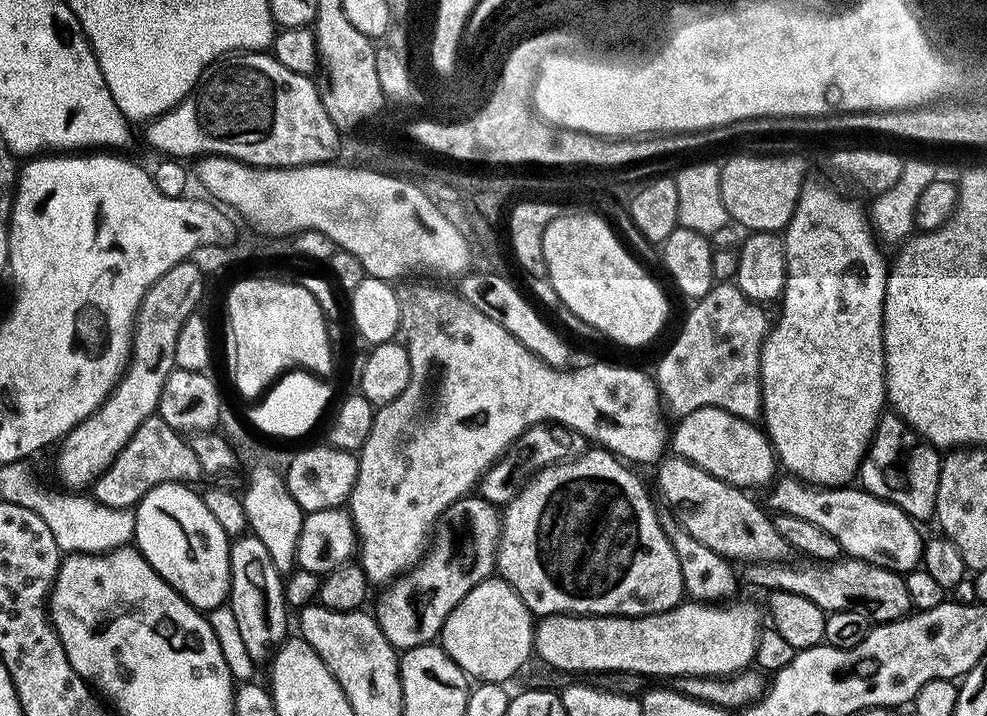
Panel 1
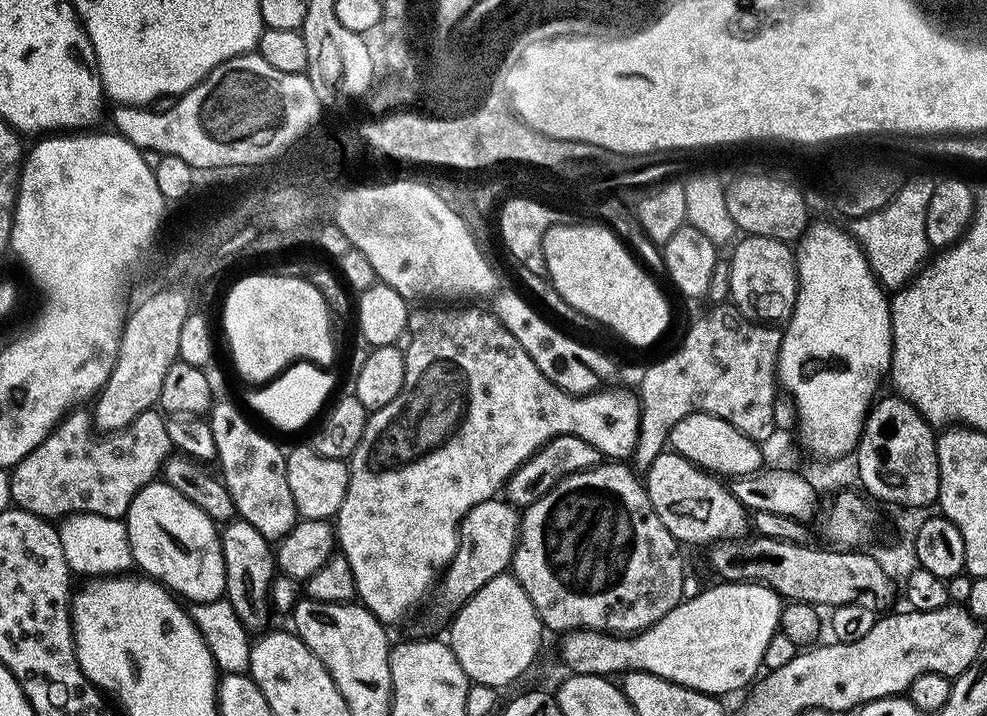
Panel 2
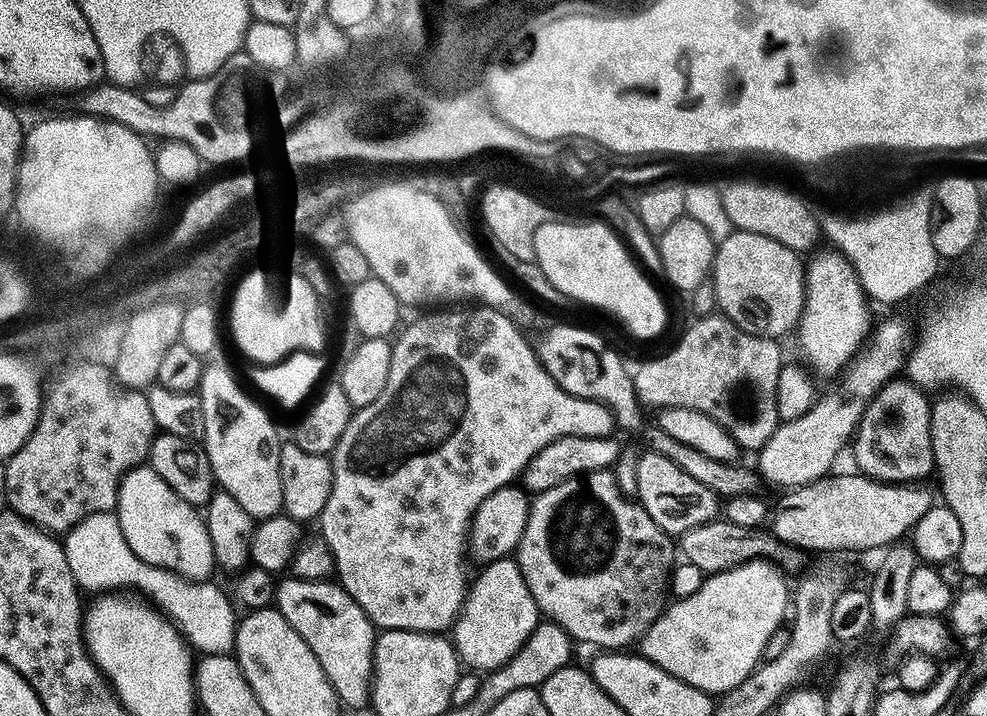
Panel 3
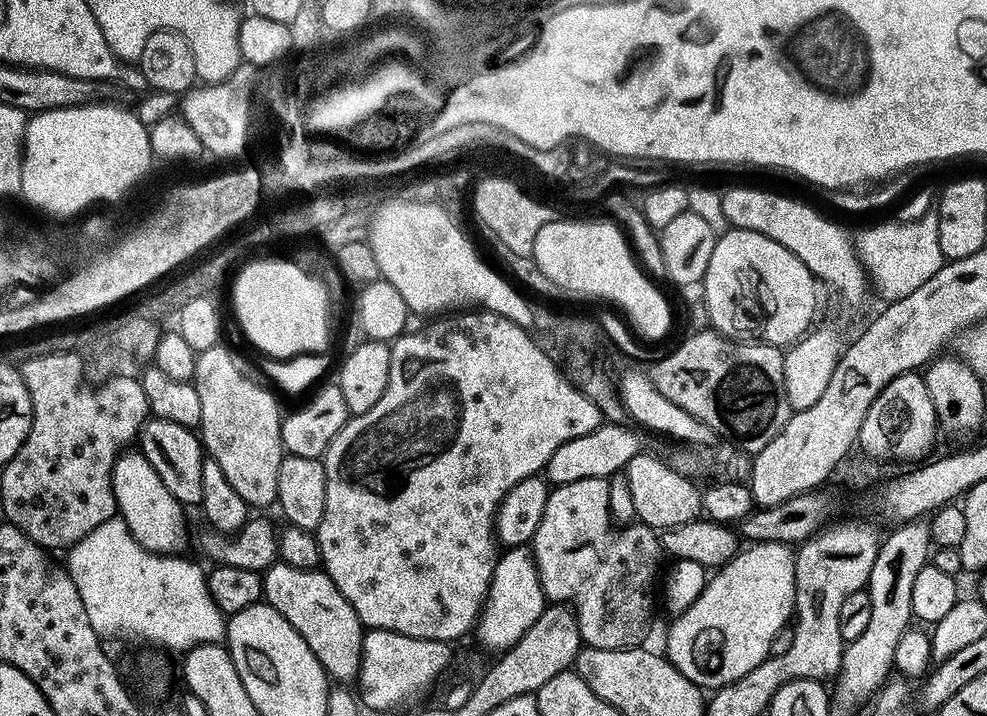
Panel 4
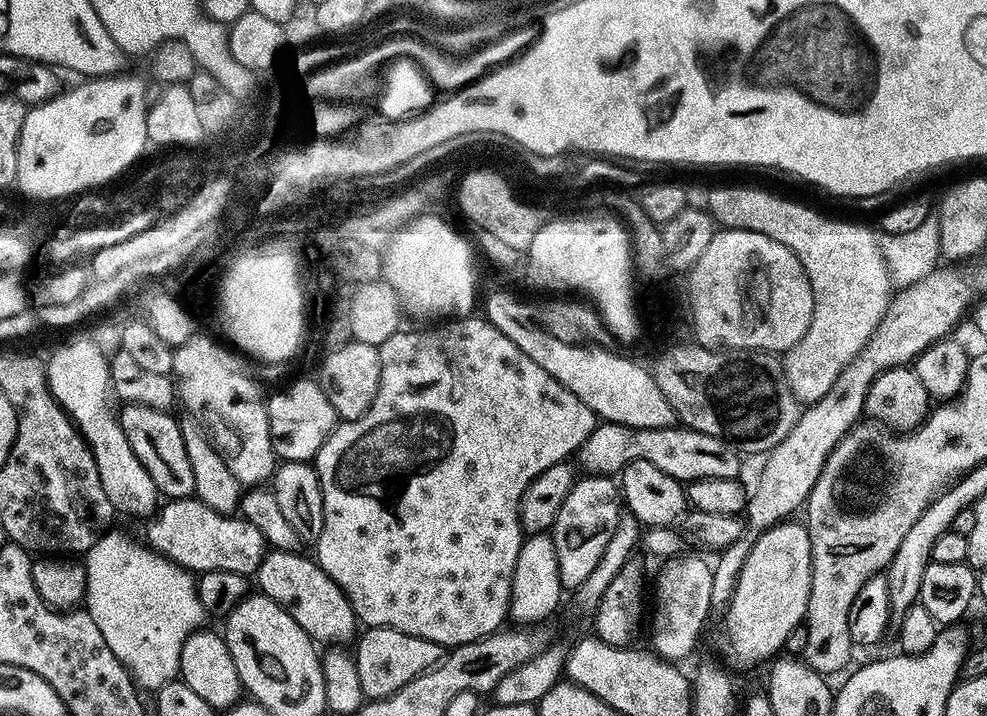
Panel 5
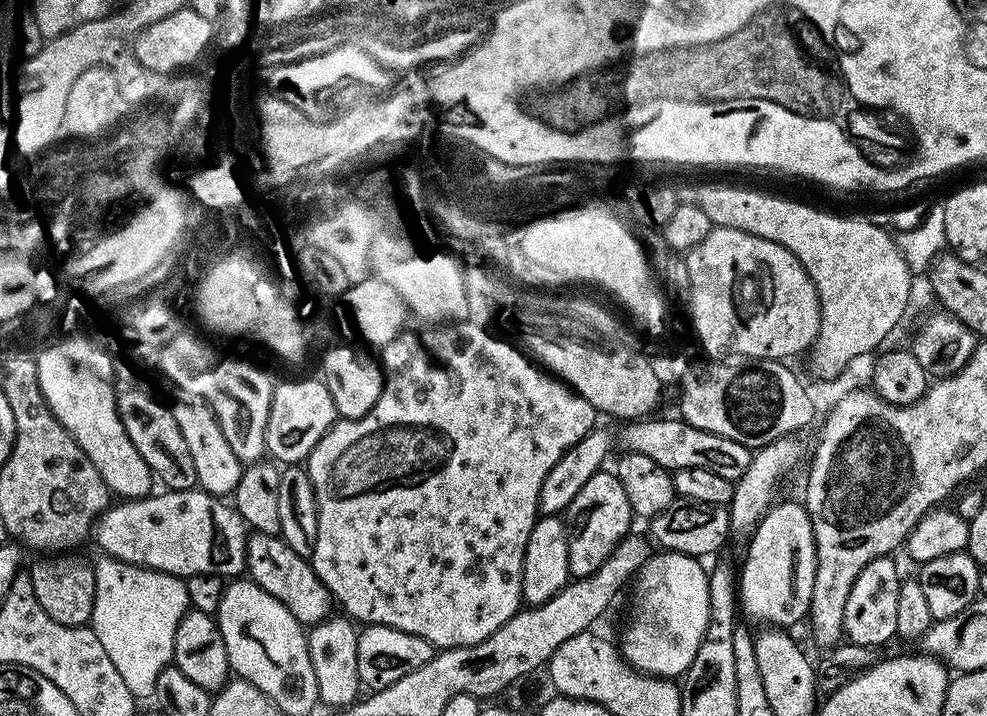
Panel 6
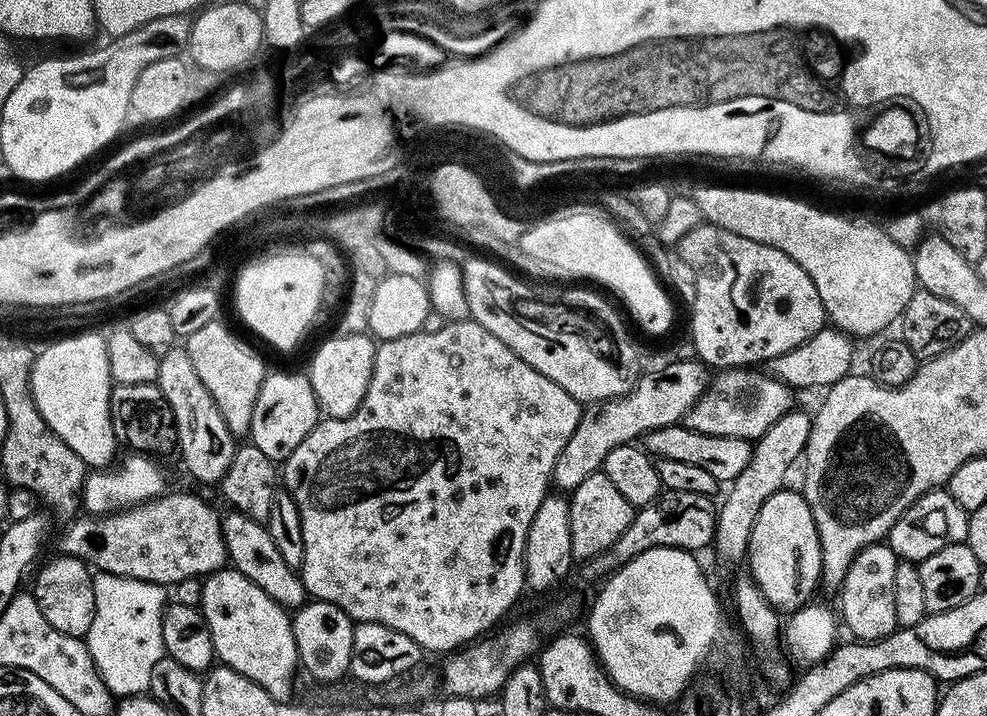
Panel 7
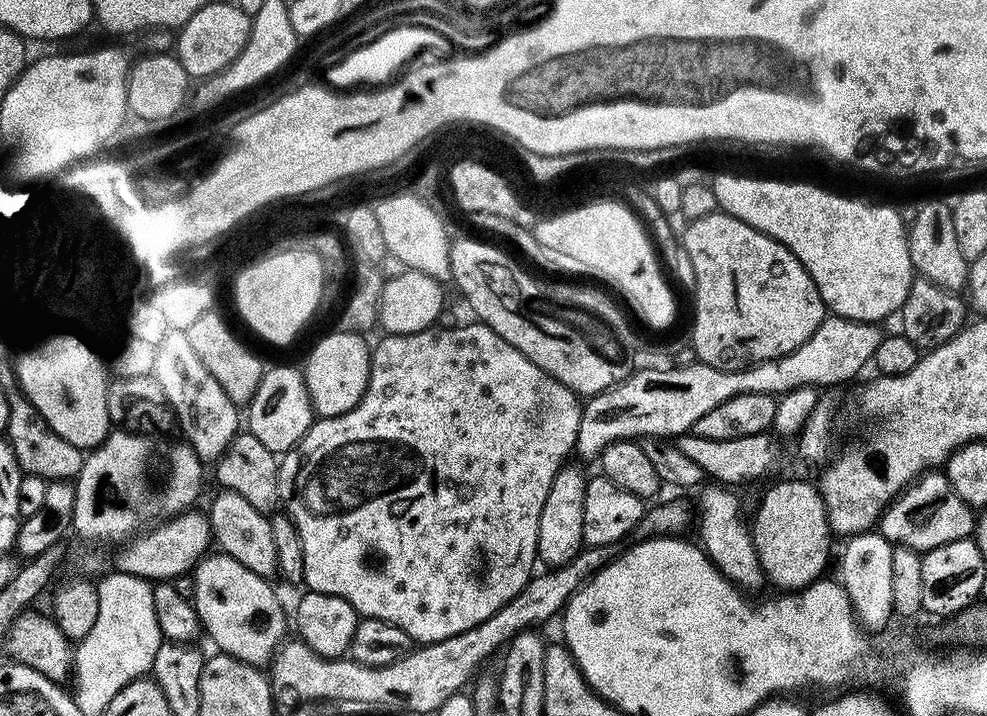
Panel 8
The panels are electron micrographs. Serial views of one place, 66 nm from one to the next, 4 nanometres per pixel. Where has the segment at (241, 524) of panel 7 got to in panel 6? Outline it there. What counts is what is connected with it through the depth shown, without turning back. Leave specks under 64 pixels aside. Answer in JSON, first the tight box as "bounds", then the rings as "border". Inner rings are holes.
{"bounds":[245,532,334,626],"border":[[[252,532],[245,546],[247,575],[266,594],[278,598],[290,614],[305,626],[313,626],[329,617],[334,608],[334,601],[326,586],[318,578],[311,563],[305,557],[294,554],[290,546],[280,536],[267,536],[261,532]]]}

